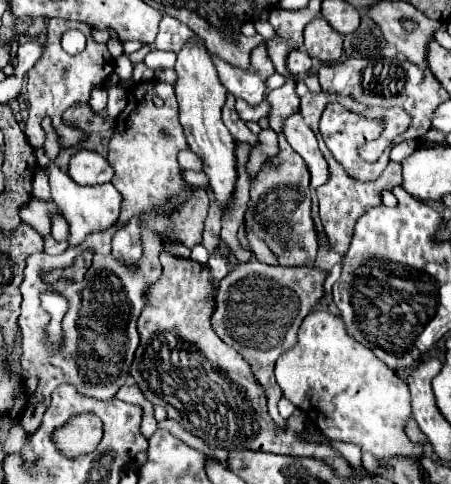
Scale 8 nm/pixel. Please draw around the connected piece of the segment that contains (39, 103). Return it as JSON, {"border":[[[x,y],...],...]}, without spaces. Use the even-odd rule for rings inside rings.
{"border":[[[52,18],[48,22],[48,40],[46,40],[46,56],[42,56],[42,60],[38,60],[38,64],[34,64],[34,68],[26,74],[28,76],[28,120],[26,120],[26,138],[32,144],[32,148],[42,148],[44,144],[44,136],[46,132],[42,130],[40,122],[44,120],[44,116],[50,116],[54,122],[54,128],[60,136],[60,144],[64,146],[76,146],[86,134],[80,128],[72,128],[72,126],[64,126],[62,122],[62,114],[66,108],[70,108],[76,102],[88,102],[90,90],[94,86],[102,86],[102,82],[106,82],[106,78],[114,72],[114,58],[110,56],[106,44],[98,44],[92,38],[92,28],[82,24],[82,22],[72,22],[72,20],[64,20],[64,18]],[[66,28],[76,28],[80,30],[86,38],[86,50],[70,56],[62,50],[60,46],[60,38],[66,32]]]}

